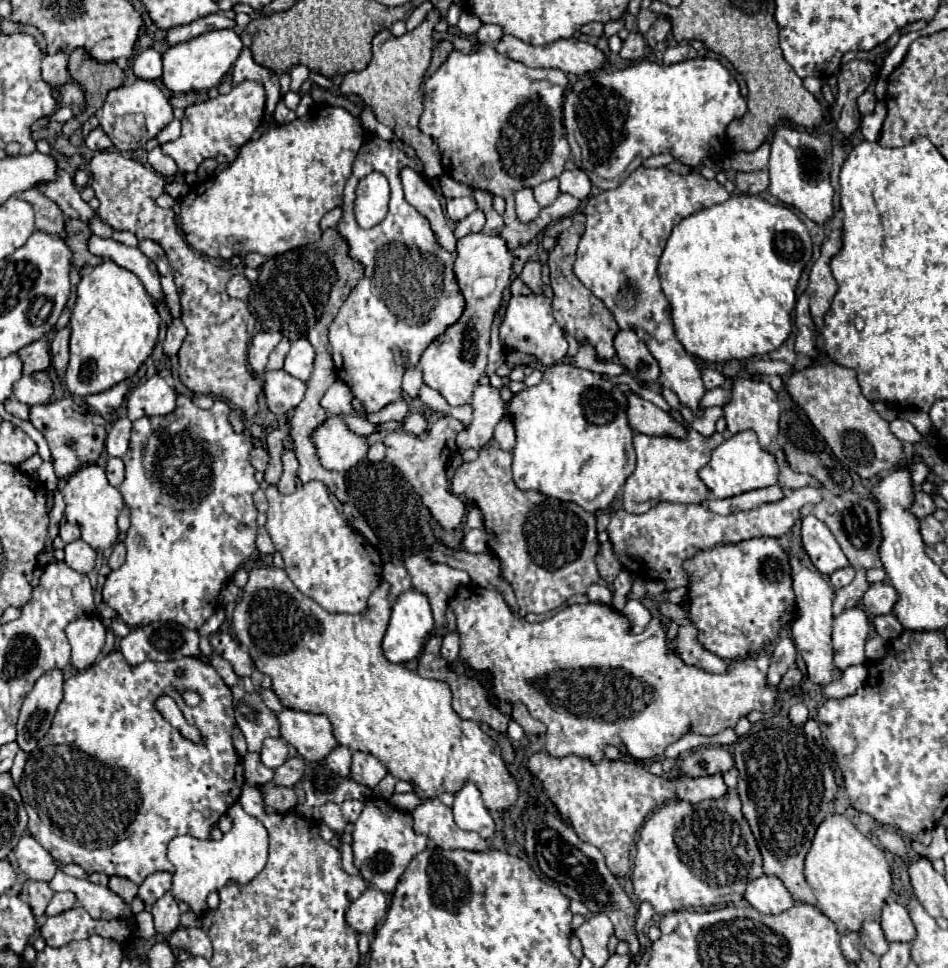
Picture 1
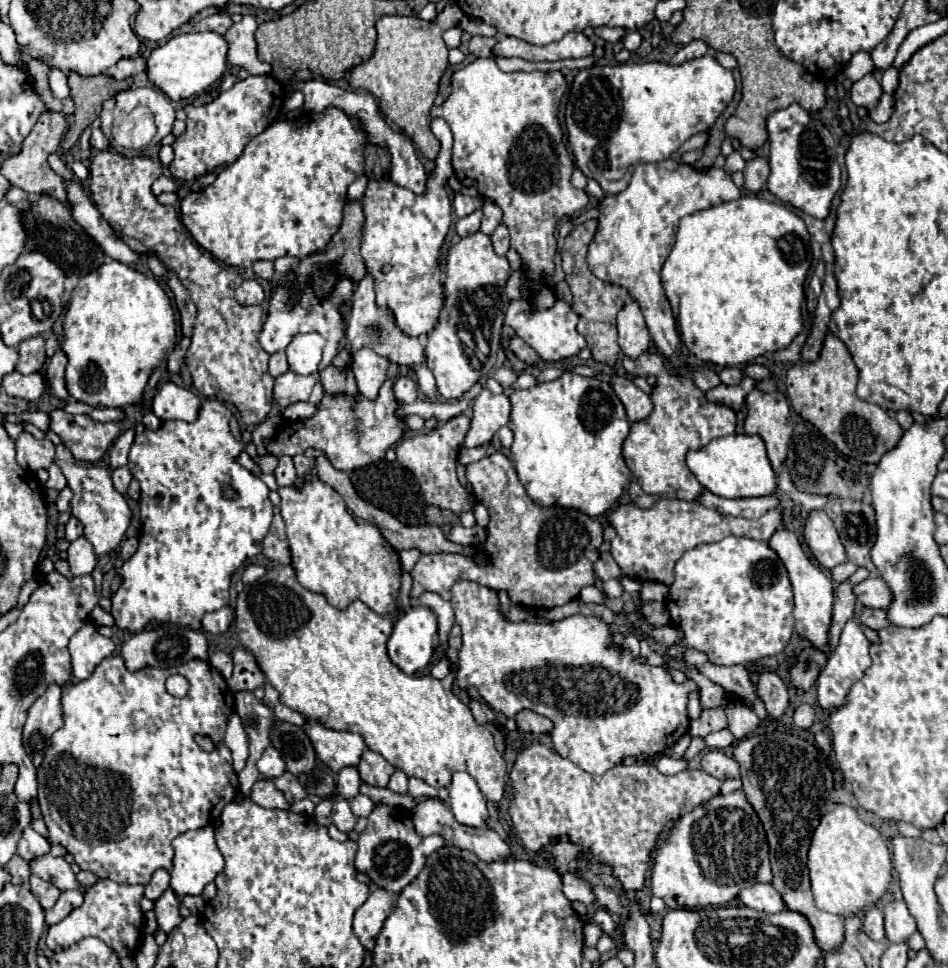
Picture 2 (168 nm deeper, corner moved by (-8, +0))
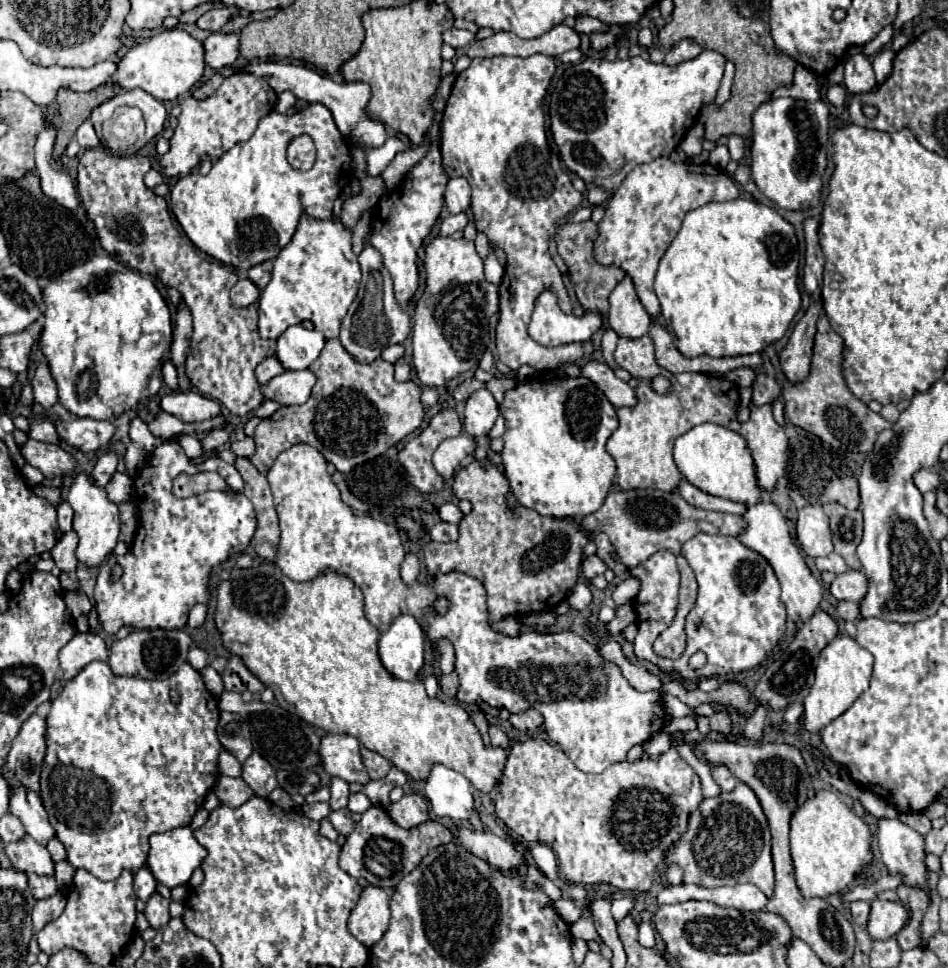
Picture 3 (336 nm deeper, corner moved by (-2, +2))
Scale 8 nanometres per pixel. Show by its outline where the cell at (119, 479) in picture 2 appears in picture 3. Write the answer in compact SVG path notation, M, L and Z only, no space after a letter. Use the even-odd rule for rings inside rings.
M116 472L108 486L104 486L106 494L108 494L108 500L120 504L120 502L126 502L126 500L132 500L132 490L134 490L134 482L128 474L120 474Z

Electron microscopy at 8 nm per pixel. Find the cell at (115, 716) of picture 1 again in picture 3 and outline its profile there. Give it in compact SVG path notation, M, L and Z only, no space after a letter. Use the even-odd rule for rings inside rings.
M90 662L64 686L46 716L46 758L40 796L52 818L52 826L56 826L56 836L68 852L68 862L100 880L116 880L122 870L136 872L144 866L148 838L154 832L188 826L202 806L204 796L216 784L216 766L222 748L216 738L218 700L206 692L200 672L188 662L174 674L180 704L170 702L170 688L170 680L144 682L140 678L122 678L114 676L106 662Z

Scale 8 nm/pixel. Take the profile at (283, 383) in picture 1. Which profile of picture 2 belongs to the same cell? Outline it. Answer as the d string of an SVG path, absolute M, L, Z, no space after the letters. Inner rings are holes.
M286 372L282 376L276 378L274 382L274 400L278 402L278 406L284 410L290 404L296 402L306 402L314 384L316 384L318 376L310 374L310 376L300 376L296 372Z

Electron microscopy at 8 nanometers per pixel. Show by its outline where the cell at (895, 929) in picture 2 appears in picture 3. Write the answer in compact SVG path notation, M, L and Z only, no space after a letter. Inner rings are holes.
M872 900L868 916L868 934L872 940L888 940L898 934L908 922L908 912L898 902Z

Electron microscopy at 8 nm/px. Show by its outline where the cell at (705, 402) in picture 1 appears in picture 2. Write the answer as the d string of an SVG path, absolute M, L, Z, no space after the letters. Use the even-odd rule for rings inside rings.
M744 378L736 386L724 386L724 384L720 384L720 386L712 388L712 390L708 390L706 398L708 398L708 402L724 404L724 406L728 406L728 408L732 408L732 410L738 412L742 408L742 404L744 404L746 396L750 394L750 390L754 390L756 386L758 386L758 380Z

